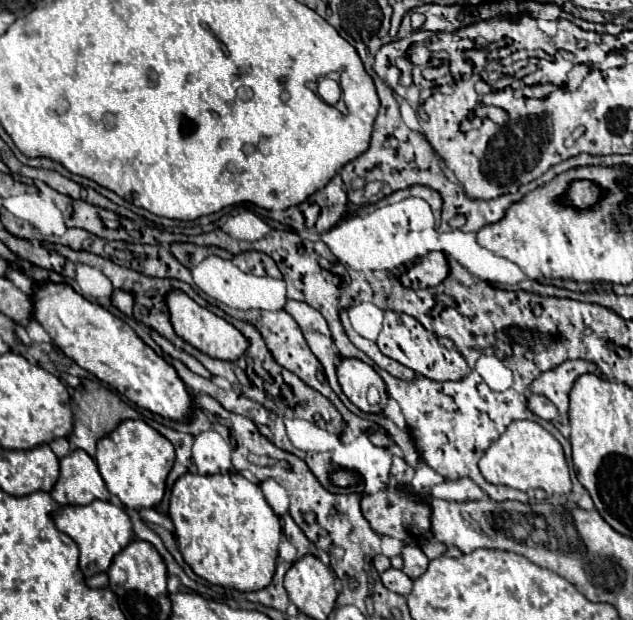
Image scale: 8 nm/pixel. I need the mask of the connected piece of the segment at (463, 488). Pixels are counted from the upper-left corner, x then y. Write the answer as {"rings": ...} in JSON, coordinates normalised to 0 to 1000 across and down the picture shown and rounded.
{"rings":[[[724,773],[724,776],[701,776],[698,782],[686,782],[682,802],[711,805],[711,808],[752,808],[752,805],[765,805],[768,795],[746,773]]]}

